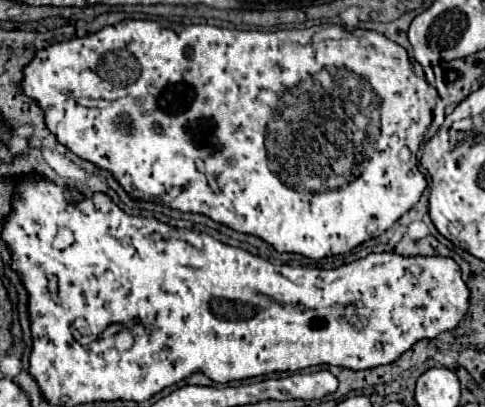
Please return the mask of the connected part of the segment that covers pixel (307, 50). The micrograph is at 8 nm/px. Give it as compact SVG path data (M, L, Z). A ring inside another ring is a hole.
M124 19L118 25L100 29L94 35L72 39L38 51L30 65L24 69L22 89L44 109L48 129L64 147L68 147L78 157L102 169L108 169L128 193L136 189L142 193L142 199L160 201L178 211L208 215L210 219L228 225L238 233L248 233L264 239L278 253L300 253L310 259L348 253L356 245L368 241L370 237L378 237L388 227L392 227L404 213L408 213L416 205L426 189L426 179L416 167L416 151L424 139L428 125L432 123L432 107L436 105L438 93L426 83L426 79L416 77L406 49L376 31L344 31L340 27L320 25L310 29L266 33L222 29L208 24L185 26L181 23L176 23L176 29L173 29L171 23L163 19ZM330 29L336 29L336 35L330 35Z

